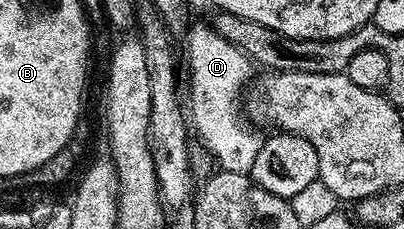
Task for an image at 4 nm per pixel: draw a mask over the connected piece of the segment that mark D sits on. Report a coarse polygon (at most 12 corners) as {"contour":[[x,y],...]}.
{"contour":[[208,22],[184,33],[189,116],[224,171],[262,133],[239,114],[252,61]]}

